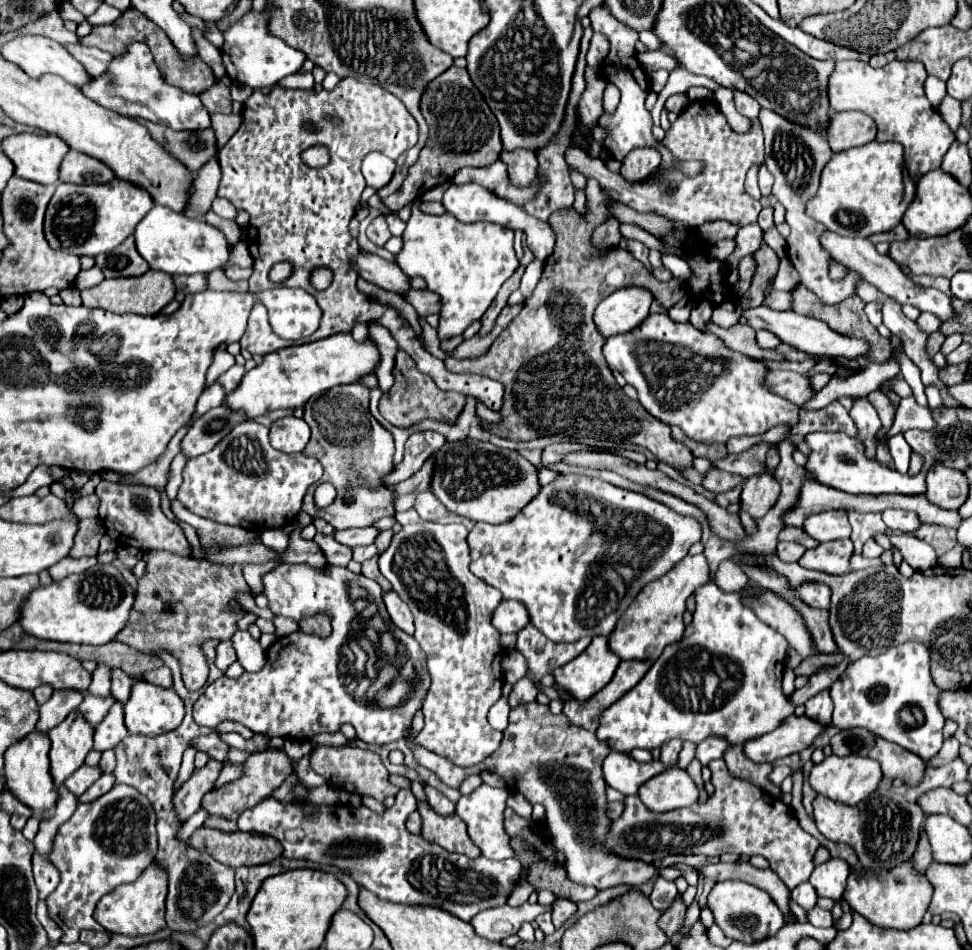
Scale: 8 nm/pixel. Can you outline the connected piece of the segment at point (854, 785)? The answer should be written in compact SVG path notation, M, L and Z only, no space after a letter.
M829 755L825 757L821 763L813 765L811 775L809 775L809 785L817 795L825 795L837 803L845 803L845 805L857 805L859 801L863 801L865 797L869 797L869 793L873 793L877 789L877 783L881 781L881 769L879 763L875 763L869 757L861 757L861 755L847 755L847 757L837 757L837 755Z

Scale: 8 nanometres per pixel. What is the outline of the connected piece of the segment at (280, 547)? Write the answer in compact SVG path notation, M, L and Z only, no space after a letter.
M269 529L269 531L263 531L259 535L259 539L263 541L263 545L275 549L275 551L285 551L287 549L287 535L281 531L281 529Z

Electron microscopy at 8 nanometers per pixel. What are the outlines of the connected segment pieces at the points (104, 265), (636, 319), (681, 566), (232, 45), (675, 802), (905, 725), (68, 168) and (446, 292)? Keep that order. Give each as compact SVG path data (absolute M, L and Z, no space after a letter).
M127 237L113 251L97 255L95 261L107 279L111 279L111 277L139 277L149 269L147 261L143 261L141 255L135 251L133 237Z
M627 287L615 291L595 309L595 325L599 333L609 339L633 331L649 315L653 295L641 287Z
M687 555L671 571L667 571L657 581L649 583L627 609L625 617L619 621L615 631L609 635L609 649L625 661L655 661L663 649L671 643L677 643L683 635L685 623L685 601L701 585L709 581L709 567L703 555Z
M267 3L265 9L261 13L245 13L239 21L235 21L233 25L229 25L223 31L223 45L221 45L221 57L223 57L223 65L227 69L227 75L241 85L249 85L249 87L261 87L265 91L271 89L273 83L281 81L283 77L299 71L305 63L305 55L303 51L295 51L295 47L289 47L287 43L283 43L283 39L271 35L271 31L267 29L267 21L271 17L271 11L275 9L275 5Z
M665 769L639 787L639 797L651 811L663 813L691 807L699 797L699 789L685 769Z
M903 643L899 647L891 647L889 651L877 655L877 657L861 657L843 673L845 677L837 679L830 687L830 696L834 709L832 724L839 729L853 729L853 727L865 727L879 735L881 739L893 741L913 753L917 753L921 759L931 759L937 755L937 751L943 745L943 713L939 711L939 689L931 677L931 657L927 647L921 643Z
M69 151L59 167L61 183L91 185L91 183L107 183L109 179L113 179L113 171L105 163L79 151Z
M417 205L413 207L403 233L403 249L395 255L395 263L409 277L423 277L429 291L441 295L445 309L439 313L439 339L461 335L473 321L483 317L501 285L519 267L513 239L515 231L497 223L461 223L449 213L427 215Z

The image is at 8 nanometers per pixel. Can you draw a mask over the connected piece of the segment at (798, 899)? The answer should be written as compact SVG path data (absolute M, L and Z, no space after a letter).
M801 883L801 885L797 885L797 887L791 891L791 899L793 899L795 903L799 903L805 911L809 911L809 909L813 909L815 903L817 903L817 893L815 893L815 889L813 889L811 883Z

